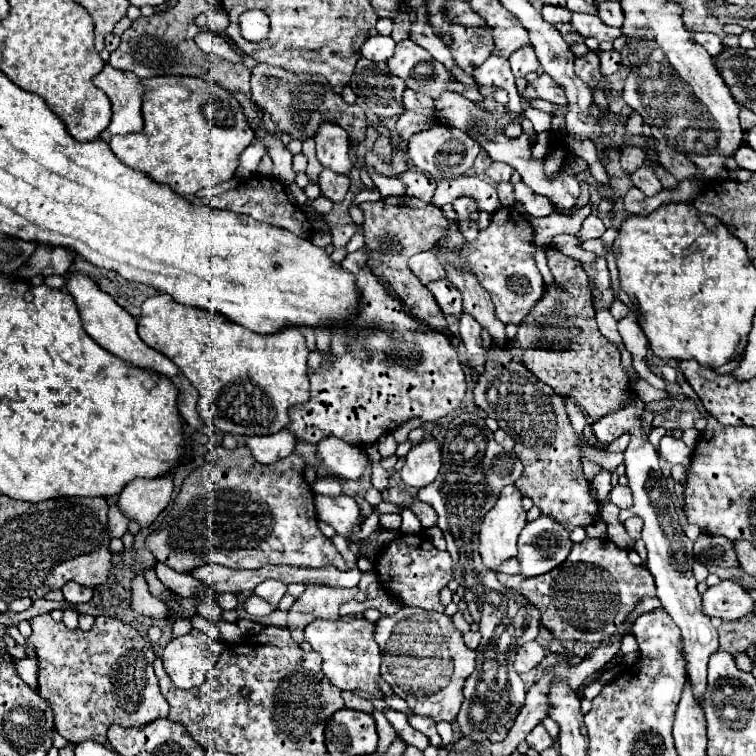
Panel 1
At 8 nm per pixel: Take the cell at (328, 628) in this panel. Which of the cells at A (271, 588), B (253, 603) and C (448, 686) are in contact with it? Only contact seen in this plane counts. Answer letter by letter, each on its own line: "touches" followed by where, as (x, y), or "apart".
A: apart
B: apart
C: touches (379, 649)

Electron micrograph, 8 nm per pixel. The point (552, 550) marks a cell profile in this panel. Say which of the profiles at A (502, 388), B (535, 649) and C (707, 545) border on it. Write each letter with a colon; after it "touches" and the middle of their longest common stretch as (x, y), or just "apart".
A: touches (556, 521)
B: apart
C: apart

